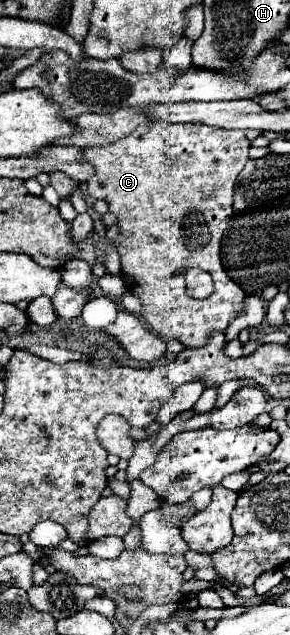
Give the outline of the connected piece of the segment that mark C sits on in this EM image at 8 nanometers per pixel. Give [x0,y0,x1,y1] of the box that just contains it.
[80,122,250,346]

